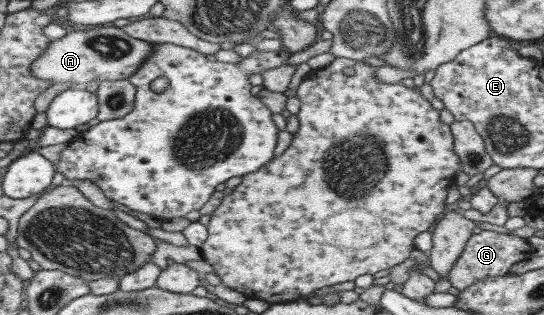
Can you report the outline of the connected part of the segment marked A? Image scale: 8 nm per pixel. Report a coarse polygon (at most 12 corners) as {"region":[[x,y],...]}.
{"region":[[112,25],[66,32],[30,65],[76,87],[134,75],[150,43]]}

